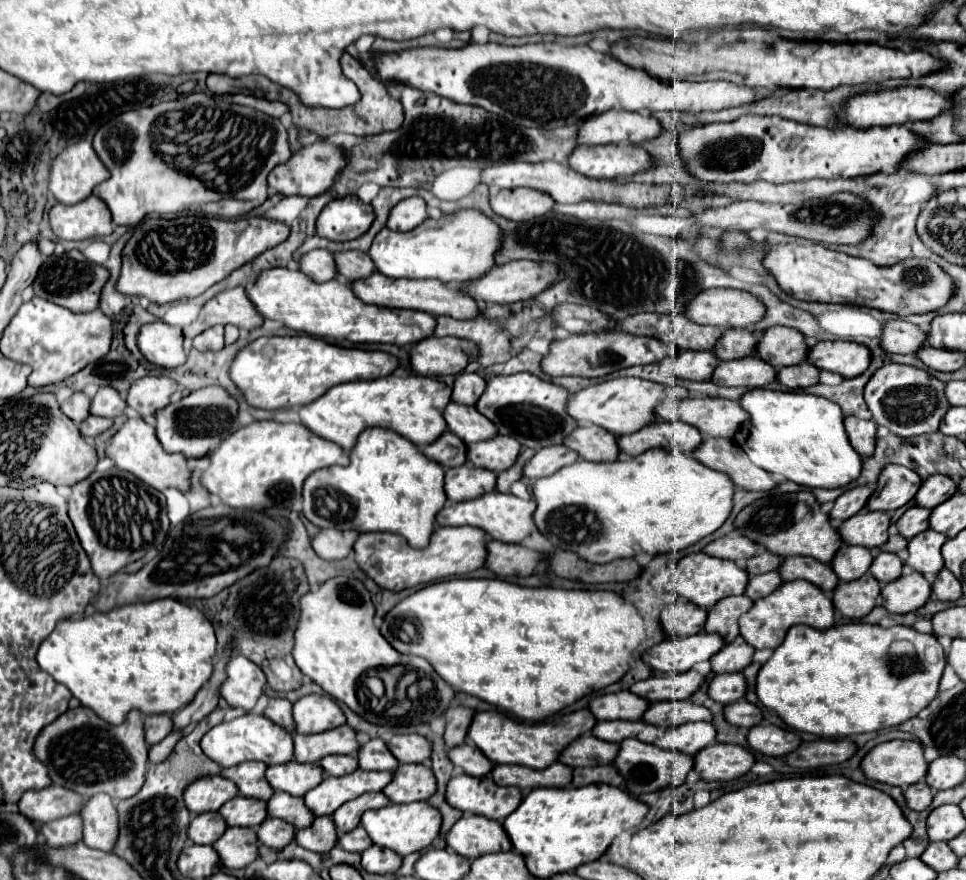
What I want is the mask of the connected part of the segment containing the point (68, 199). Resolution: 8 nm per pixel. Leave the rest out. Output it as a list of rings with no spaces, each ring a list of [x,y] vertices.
[[[82,140],[68,146],[54,160],[50,170],[50,192],[62,204],[76,204],[88,198],[94,186],[108,178],[108,168],[102,166],[92,144]]]

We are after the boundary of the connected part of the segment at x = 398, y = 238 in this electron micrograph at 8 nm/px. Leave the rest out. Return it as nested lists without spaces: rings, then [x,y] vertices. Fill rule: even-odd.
[[[456,210],[442,218],[426,218],[410,232],[392,232],[388,228],[376,234],[370,256],[376,270],[390,278],[436,278],[440,282],[472,282],[480,274],[488,274],[496,266],[496,250],[500,250],[500,226],[480,210]]]

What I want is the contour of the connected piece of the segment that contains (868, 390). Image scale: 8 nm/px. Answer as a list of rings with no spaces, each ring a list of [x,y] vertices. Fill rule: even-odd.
[[[884,364],[866,384],[864,400],[878,426],[886,426],[900,438],[912,438],[926,432],[938,432],[938,426],[950,408],[944,388],[946,384],[928,374],[928,370],[904,364]]]

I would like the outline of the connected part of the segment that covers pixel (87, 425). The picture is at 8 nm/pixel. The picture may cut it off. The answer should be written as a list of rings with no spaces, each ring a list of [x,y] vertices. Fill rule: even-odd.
[[[88,416],[82,424],[80,424],[80,432],[84,438],[96,438],[102,432],[106,432],[110,426],[114,424],[114,420],[110,418],[102,418],[102,416]]]

